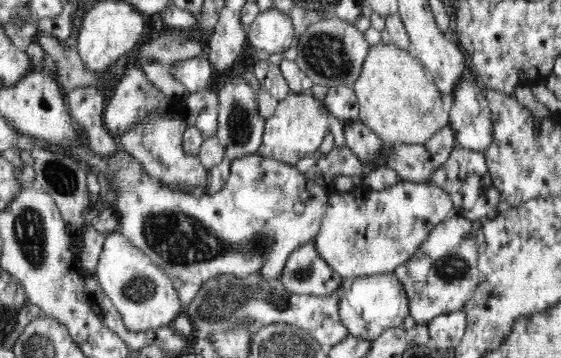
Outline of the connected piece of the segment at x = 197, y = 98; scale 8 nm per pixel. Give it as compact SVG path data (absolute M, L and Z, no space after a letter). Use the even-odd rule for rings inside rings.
M208 88L193 93L187 99L187 126L197 126L204 139L215 135L218 130L218 95L216 90Z

